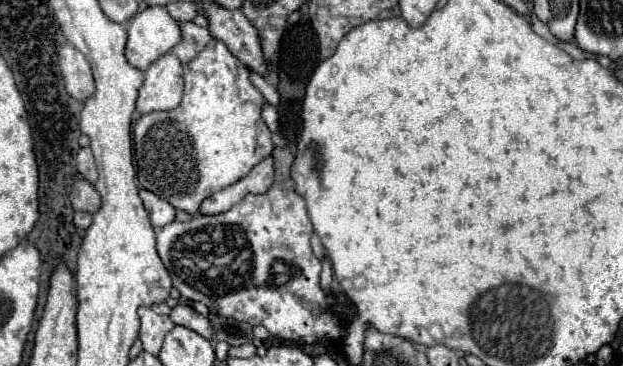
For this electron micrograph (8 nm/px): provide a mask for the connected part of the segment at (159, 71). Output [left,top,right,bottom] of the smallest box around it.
[137,52,183,114]

